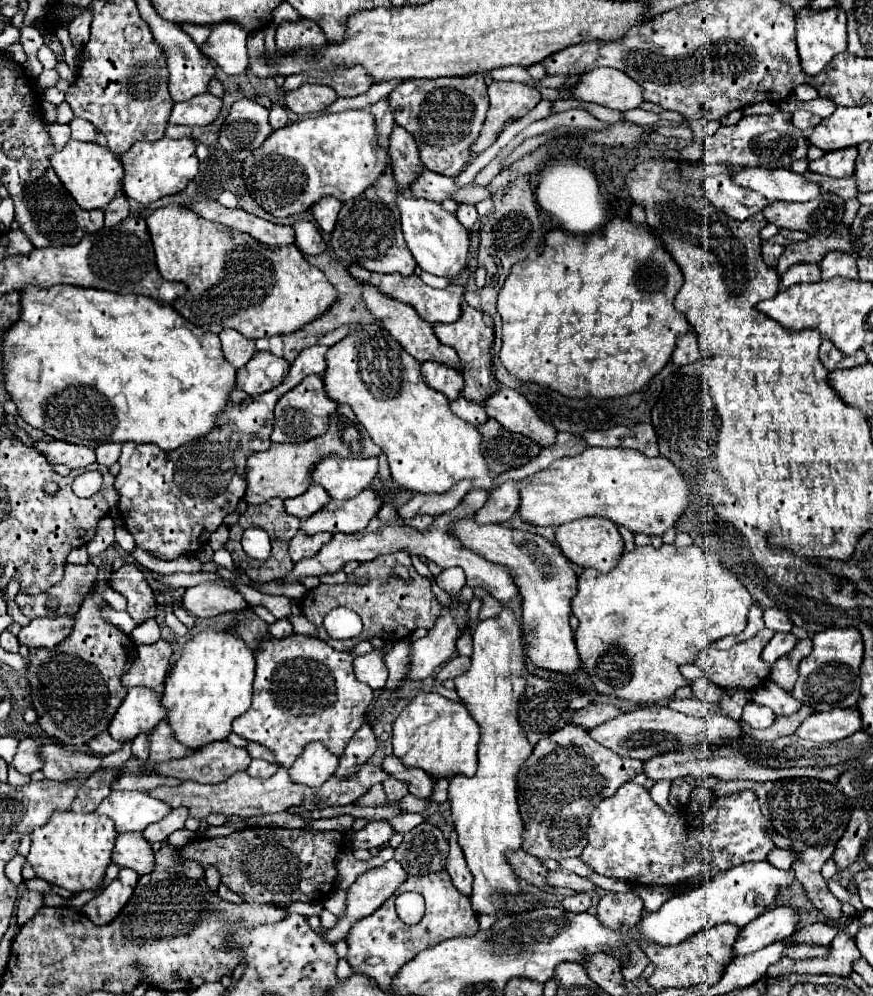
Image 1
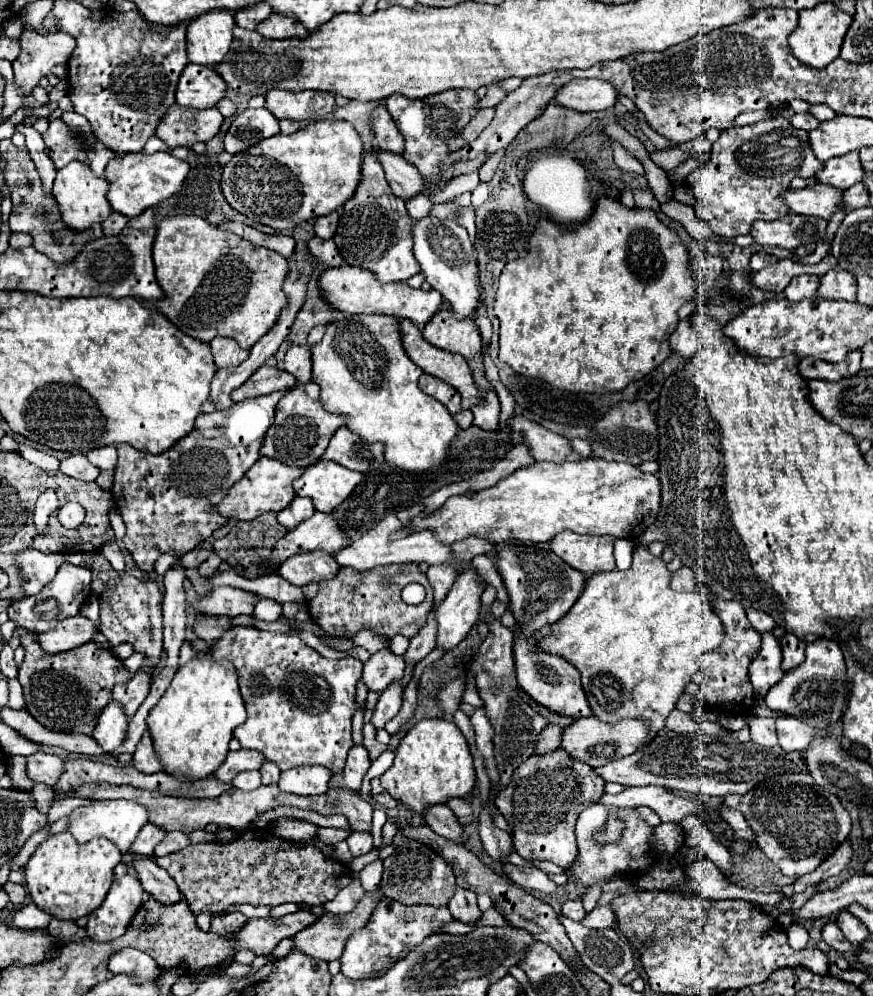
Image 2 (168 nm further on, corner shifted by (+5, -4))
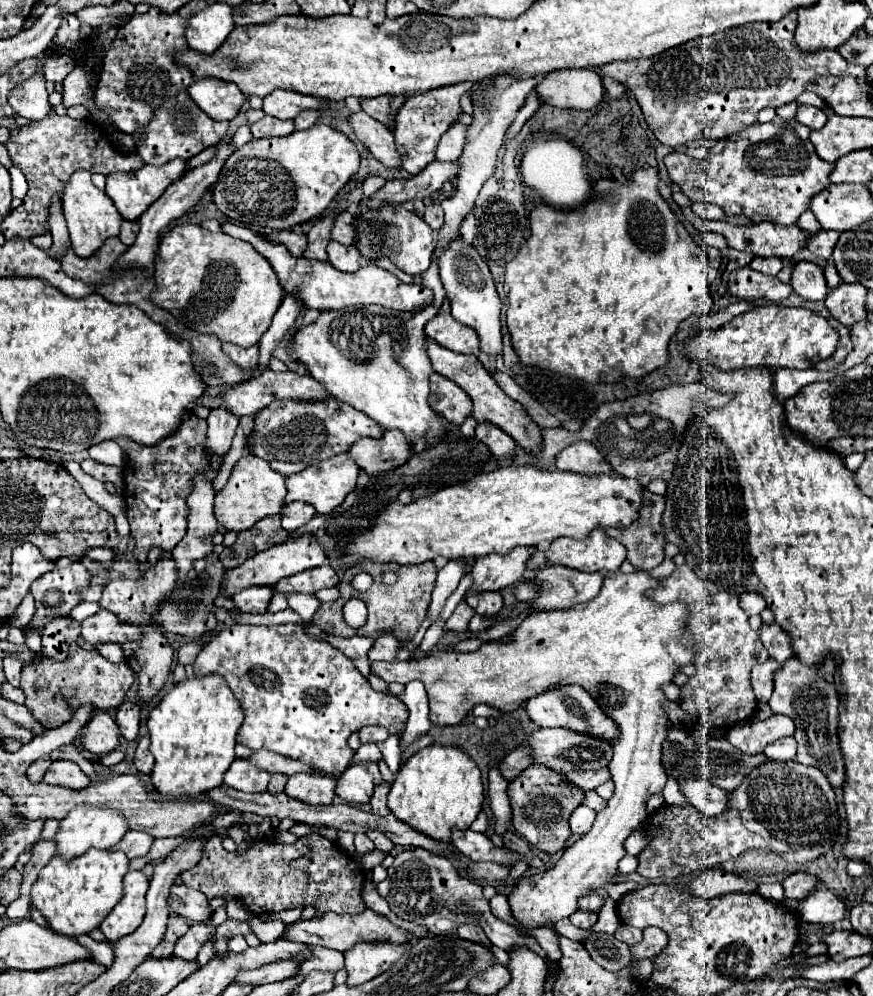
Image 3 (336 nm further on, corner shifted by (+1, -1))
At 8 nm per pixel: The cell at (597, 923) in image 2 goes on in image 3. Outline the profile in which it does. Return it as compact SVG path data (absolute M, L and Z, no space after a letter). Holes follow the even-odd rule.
M574 912L570 916L570 922L578 928L584 928L584 930L590 930L598 920L598 914L592 914L592 912Z

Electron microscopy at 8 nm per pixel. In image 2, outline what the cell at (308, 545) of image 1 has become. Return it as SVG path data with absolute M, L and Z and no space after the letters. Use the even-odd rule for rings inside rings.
M302 553L286 559L280 565L278 575L296 587L304 587L312 581L318 583L336 577L338 569L340 565L328 553Z

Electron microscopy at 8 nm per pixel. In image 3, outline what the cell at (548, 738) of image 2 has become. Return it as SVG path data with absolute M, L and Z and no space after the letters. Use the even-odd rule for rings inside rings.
M518 746L514 748L504 760L502 760L502 774L506 774L506 778L516 778L522 770L526 770L530 764L532 764L532 752L530 748L524 748L524 746Z

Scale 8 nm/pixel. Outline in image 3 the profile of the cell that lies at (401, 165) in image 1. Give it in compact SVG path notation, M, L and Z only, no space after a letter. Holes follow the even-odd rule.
M378 96L378 98L366 98L362 100L362 110L366 114L370 114L372 118L376 118L380 124L388 126L390 130L394 128L394 120L392 120L392 110L390 110L390 98L388 96Z

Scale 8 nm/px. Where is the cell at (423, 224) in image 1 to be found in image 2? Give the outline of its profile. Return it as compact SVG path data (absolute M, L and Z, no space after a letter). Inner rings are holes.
M424 217L414 223L414 255L422 267L422 275L440 291L442 297L450 303L454 317L458 319L476 319L476 309L480 305L482 287L478 281L478 261L474 259L474 247L468 239L464 227L456 225L452 219Z

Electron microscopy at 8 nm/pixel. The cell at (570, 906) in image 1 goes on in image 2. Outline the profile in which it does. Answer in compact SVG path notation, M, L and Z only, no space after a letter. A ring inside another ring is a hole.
M566 901L566 903L562 905L562 913L564 913L566 917L570 917L570 919L576 919L576 921L584 919L584 915L586 915L586 911L584 911L584 907L582 907L582 901Z

